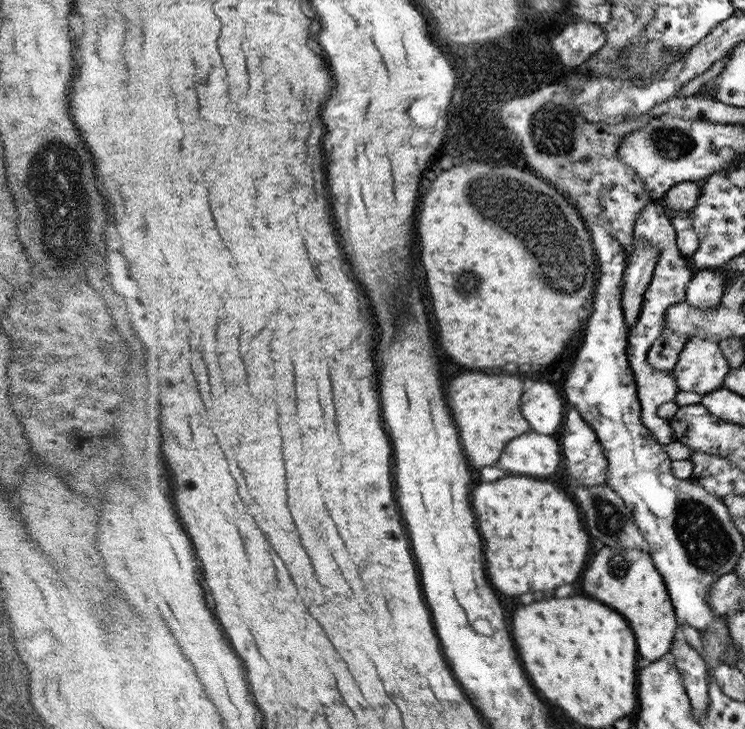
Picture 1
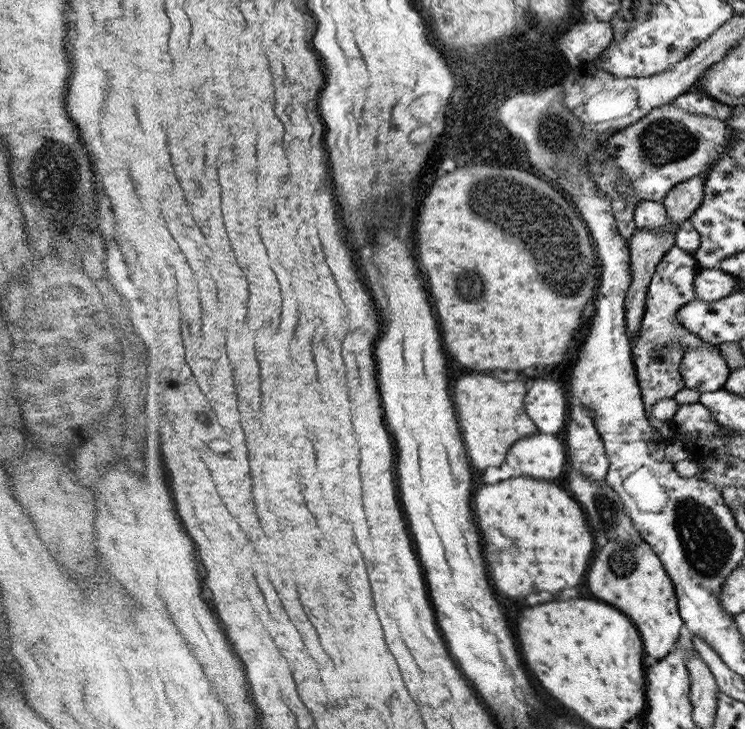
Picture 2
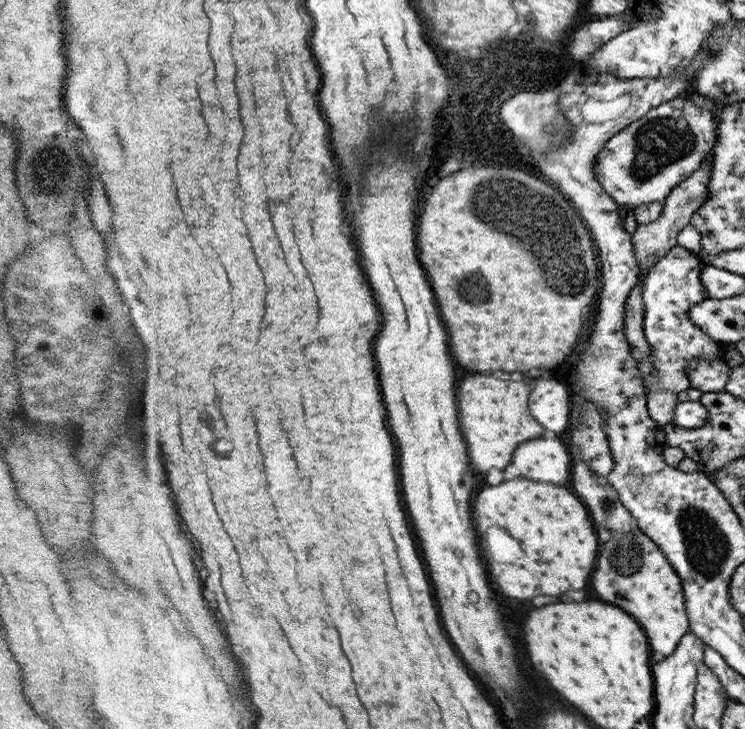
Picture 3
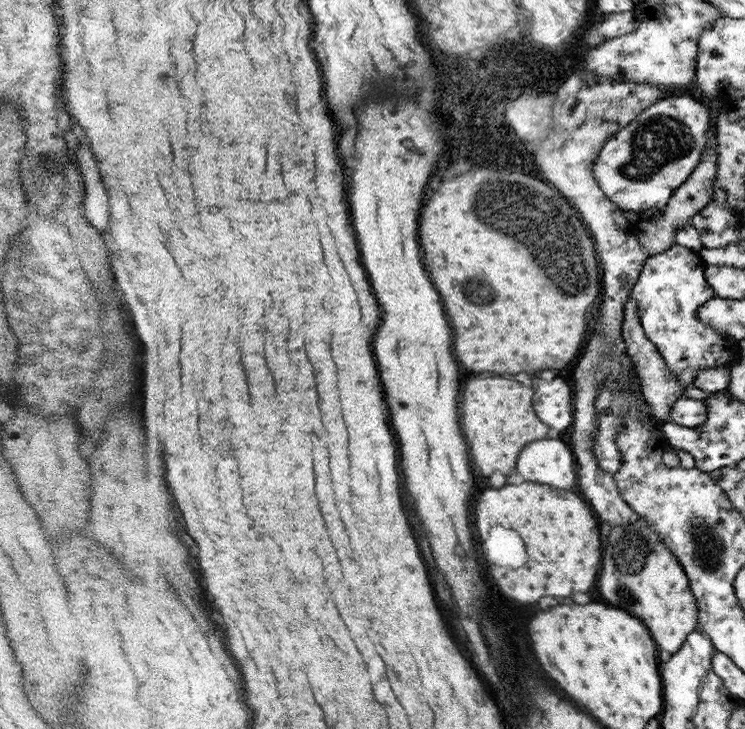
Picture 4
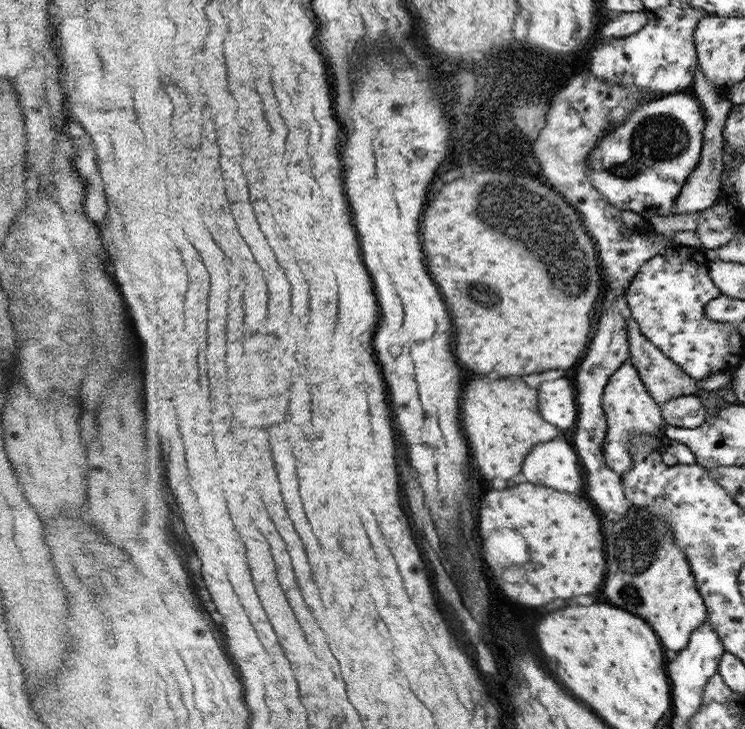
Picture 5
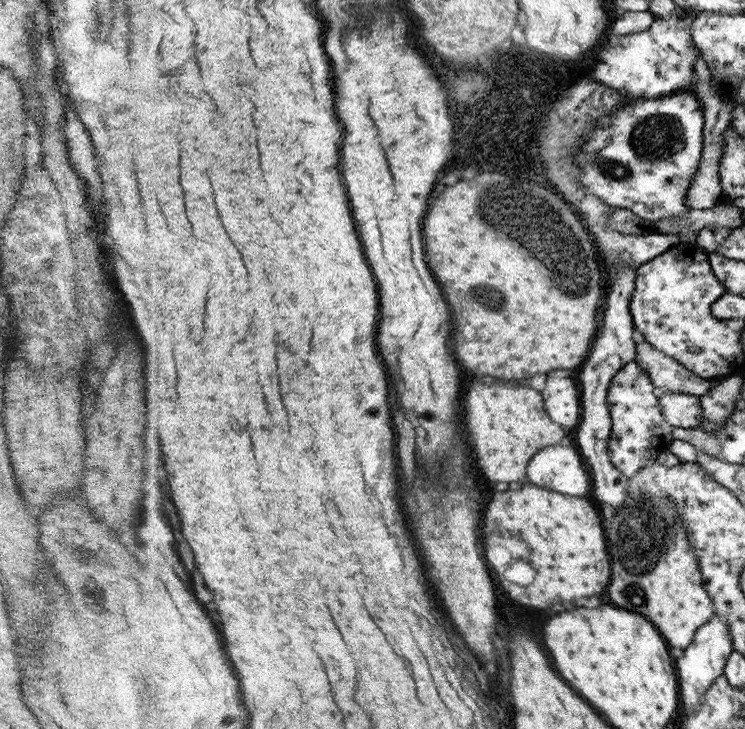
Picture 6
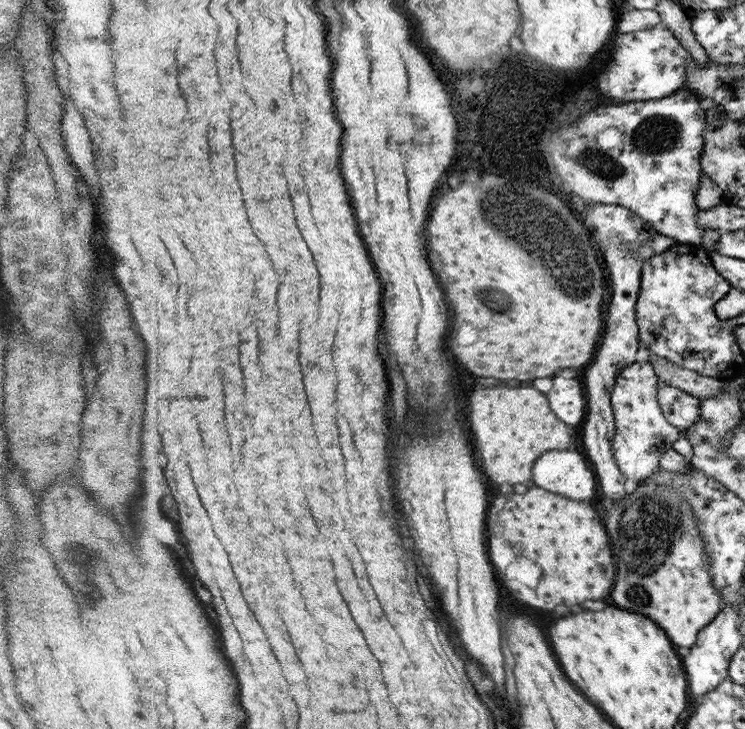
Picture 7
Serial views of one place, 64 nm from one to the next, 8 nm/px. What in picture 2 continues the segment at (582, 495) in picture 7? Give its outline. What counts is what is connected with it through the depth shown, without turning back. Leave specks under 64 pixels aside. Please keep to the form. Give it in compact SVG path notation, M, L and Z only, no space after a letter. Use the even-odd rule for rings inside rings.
M533 434L516 440L507 452L506 464L522 476L538 480L556 480L566 466L566 451L562 442L550 434Z

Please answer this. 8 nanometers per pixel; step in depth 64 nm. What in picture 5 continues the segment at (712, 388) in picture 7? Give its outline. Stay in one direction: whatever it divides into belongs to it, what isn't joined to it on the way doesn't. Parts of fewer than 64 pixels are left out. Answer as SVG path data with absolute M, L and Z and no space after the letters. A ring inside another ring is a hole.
M629 313L627 335L628 340L630 340L630 362L635 365L635 369L643 379L643 383L646 384L647 391L651 393L651 397L659 404L661 409L665 402L677 396L694 395L696 391L702 390L698 386L698 380L690 378L685 370L682 370L676 363L664 356L662 351L644 336L636 319L630 316Z

